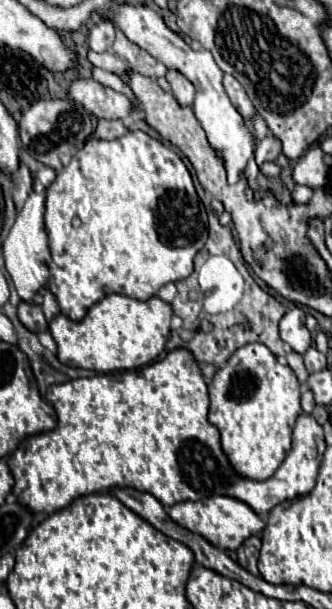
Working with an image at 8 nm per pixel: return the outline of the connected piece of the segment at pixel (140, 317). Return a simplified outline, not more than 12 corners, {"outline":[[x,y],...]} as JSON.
{"outline":[[108,294],[48,330],[62,364],[112,372],[158,358],[172,308]]}

